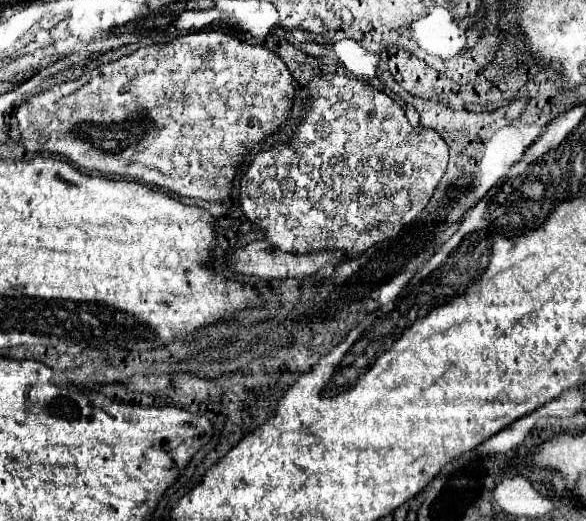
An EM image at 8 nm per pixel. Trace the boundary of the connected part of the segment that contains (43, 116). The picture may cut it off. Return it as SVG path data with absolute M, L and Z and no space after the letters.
M210 29L186 33L166 43L152 43L118 61L96 65L76 81L32 95L18 107L16 119L22 145L28 151L58 153L80 169L130 177L138 183L174 191L180 197L224 201L232 193L232 181L244 165L246 153L288 121L294 91L294 77L280 55L238 35Z

